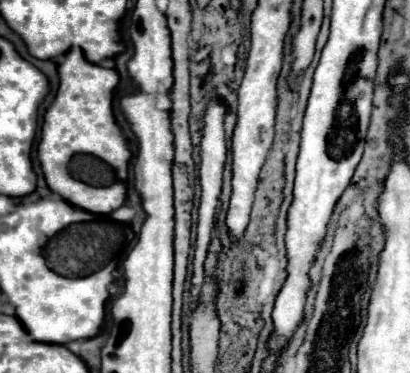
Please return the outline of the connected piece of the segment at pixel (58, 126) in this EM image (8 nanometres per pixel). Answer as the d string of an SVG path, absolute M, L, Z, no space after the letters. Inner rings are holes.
M72 47L68 53L66 53L66 59L58 65L58 75L60 75L60 89L58 89L58 95L56 95L56 99L54 99L54 103L50 105L50 109L46 111L46 115L44 115L44 125L42 125L42 139L40 139L40 145L38 145L38 159L40 159L40 165L42 165L42 171L44 171L44 177L46 177L46 183L48 183L48 187L54 191L54 193L58 193L62 199L66 199L68 203L72 203L72 205L76 205L76 207L82 207L82 209L86 209L86 211L90 211L90 213L98 213L98 215L108 215L108 213L112 213L112 211L116 211L118 207L122 207L124 205L124 201L126 201L126 177L128 177L128 161L130 161L130 157L132 157L132 153L130 153L130 149L128 149L128 143L126 143L126 139L124 139L124 135L122 135L122 129L120 129L120 125L116 123L116 117L114 117L114 89L118 87L118 83L120 83L120 75L118 75L118 71L116 69L106 69L106 67L100 67L100 65L94 65L94 63L88 63L88 59L84 59L84 53L80 51L80 47ZM112 173L114 173L114 177L118 175L120 179L116 181L116 183L112 183Z

